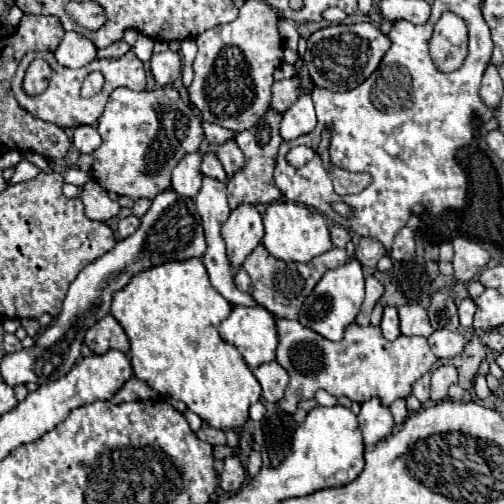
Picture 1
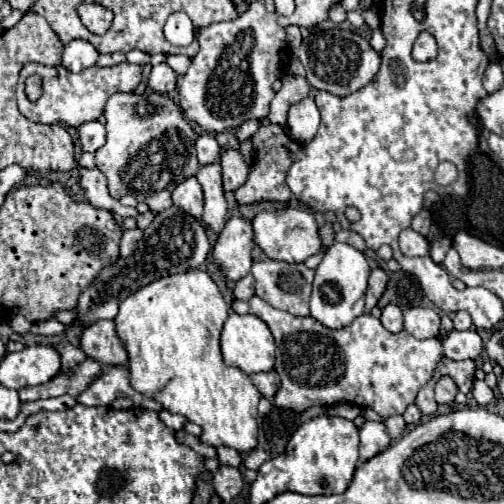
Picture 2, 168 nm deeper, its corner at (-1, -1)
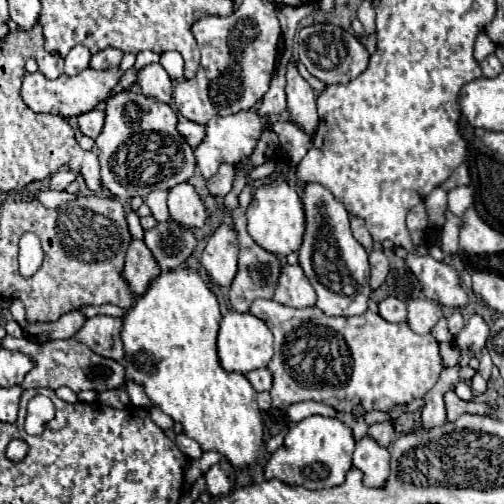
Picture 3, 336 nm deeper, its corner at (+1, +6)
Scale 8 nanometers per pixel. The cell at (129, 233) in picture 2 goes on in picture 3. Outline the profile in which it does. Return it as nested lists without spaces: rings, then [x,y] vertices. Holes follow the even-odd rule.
[[[132,238],[126,252],[126,266],[124,266],[124,278],[132,294],[138,296],[138,292],[142,292],[142,288],[146,288],[146,284],[150,284],[150,280],[158,274],[160,268],[158,264],[154,264],[154,258],[150,256],[150,250],[146,248],[144,240]]]

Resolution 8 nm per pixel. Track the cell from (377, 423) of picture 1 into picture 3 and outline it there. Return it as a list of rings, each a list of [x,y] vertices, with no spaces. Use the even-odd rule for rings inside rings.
[[[366,434],[356,442],[352,466],[364,472],[364,484],[382,486],[390,474],[390,452],[370,434]]]

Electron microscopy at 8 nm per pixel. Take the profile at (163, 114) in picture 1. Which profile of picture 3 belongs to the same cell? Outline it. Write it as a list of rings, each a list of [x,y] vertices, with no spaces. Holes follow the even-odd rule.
[[[134,90],[118,92],[114,96],[106,98],[106,122],[100,132],[100,136],[94,142],[92,152],[100,160],[100,174],[102,184],[116,196],[116,198],[132,198],[132,196],[148,196],[152,190],[170,190],[174,184],[186,182],[192,178],[196,170],[196,158],[190,144],[186,144],[184,136],[176,130],[176,112],[164,104],[158,102],[152,96],[138,94]]]

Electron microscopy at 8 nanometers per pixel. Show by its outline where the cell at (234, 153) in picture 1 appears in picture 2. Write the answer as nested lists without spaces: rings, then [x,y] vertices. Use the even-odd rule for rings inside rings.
[[[228,149],[222,157],[224,191],[236,191],[248,179],[248,167],[236,149]]]

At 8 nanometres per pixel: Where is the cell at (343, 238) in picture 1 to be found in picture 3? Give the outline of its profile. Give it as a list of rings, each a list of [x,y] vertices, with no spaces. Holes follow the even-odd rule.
[[[350,218],[350,228],[352,228],[354,238],[366,248],[366,252],[372,252],[372,238],[370,238],[370,232],[366,230],[364,222],[360,218]]]

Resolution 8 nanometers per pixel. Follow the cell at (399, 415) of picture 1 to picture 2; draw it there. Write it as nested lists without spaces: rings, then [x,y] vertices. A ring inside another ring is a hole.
[[[392,415],[392,417],[388,417],[388,419],[384,421],[384,425],[386,425],[386,431],[388,431],[388,435],[390,435],[392,439],[398,439],[400,435],[406,433],[406,423],[404,423],[402,415]]]

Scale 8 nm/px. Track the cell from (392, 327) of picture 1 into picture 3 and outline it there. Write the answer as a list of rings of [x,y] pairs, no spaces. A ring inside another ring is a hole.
[[[388,296],[378,304],[380,316],[388,322],[404,322],[406,320],[406,304],[394,296]]]

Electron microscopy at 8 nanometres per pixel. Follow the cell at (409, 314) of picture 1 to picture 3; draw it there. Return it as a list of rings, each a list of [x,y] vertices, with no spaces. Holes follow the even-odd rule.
[[[426,298],[408,302],[408,326],[416,334],[430,334],[430,330],[436,326],[440,316],[442,316],[442,308],[438,302]]]

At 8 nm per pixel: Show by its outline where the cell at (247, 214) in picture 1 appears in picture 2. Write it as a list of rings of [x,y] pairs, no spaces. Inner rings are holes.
[[[230,217],[224,225],[224,229],[218,233],[218,239],[212,249],[212,265],[222,273],[224,279],[230,281],[240,281],[244,275],[250,273],[252,267],[252,257],[250,251],[254,247],[254,233],[252,233],[252,223],[242,217]]]

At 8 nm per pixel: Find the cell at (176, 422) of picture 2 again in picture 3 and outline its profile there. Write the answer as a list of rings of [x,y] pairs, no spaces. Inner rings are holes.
[[[152,406],[152,408],[150,408],[150,418],[152,418],[162,430],[170,430],[170,428],[174,426],[174,420],[172,420],[168,414],[164,414],[158,406]]]

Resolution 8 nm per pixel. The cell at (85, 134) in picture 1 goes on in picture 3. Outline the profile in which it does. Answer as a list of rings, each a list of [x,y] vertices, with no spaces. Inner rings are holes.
[[[90,110],[86,114],[78,116],[78,128],[88,138],[98,138],[104,126],[104,112],[102,110]]]

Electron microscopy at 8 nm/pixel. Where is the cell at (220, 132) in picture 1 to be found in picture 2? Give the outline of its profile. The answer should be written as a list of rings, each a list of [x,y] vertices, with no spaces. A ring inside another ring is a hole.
[[[250,119],[248,123],[244,123],[244,125],[240,125],[238,127],[238,139],[240,141],[244,141],[244,139],[248,139],[248,137],[252,137],[258,129],[260,129],[260,121],[256,121],[256,119]]]

